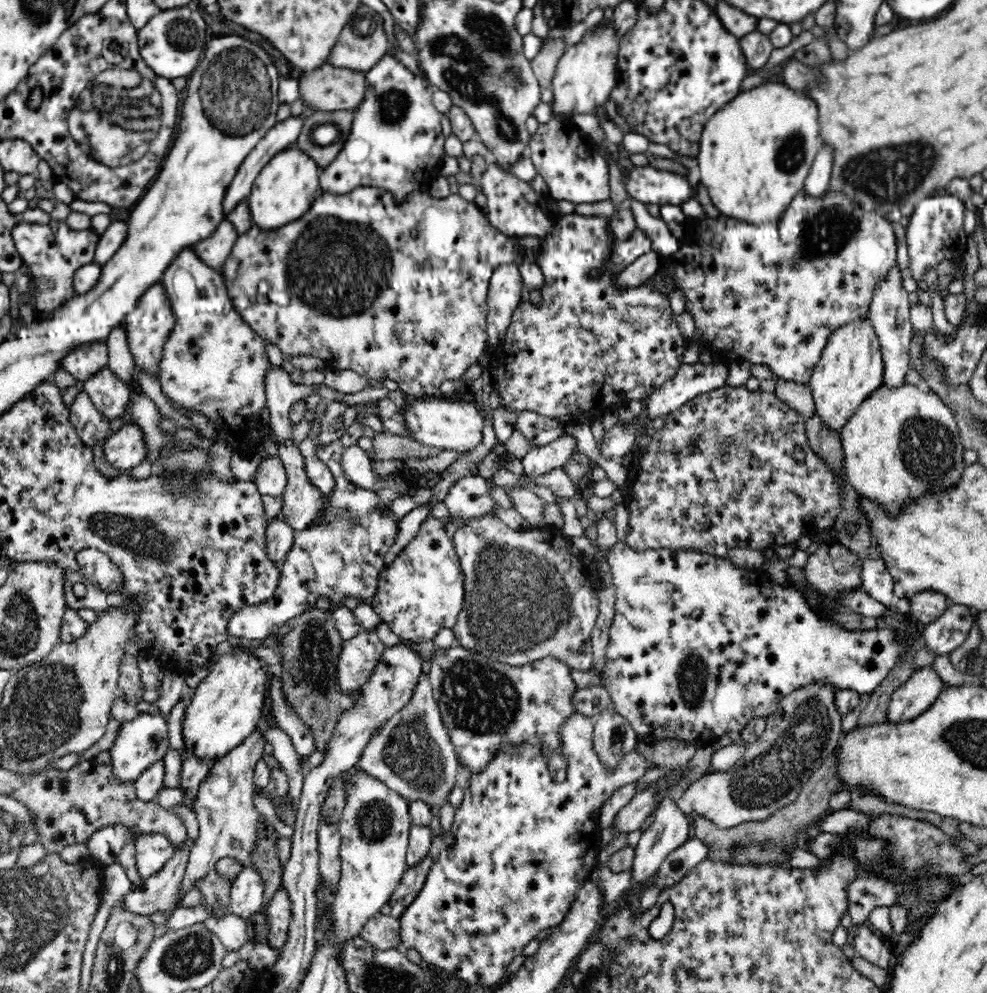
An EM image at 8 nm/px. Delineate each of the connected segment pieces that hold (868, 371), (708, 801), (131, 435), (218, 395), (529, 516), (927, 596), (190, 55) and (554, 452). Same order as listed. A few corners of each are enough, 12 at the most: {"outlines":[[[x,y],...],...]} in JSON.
{"outlines":[[[869,315],[832,331],[808,386],[838,435],[883,386]],[[832,685],[797,688],[730,770],[675,802],[717,827],[794,802],[842,738]],[[130,420],[106,438],[105,459],[120,471],[148,456],[142,429]],[[190,247],[160,281],[176,326],[158,377],[248,456],[264,339]],[[504,488],[528,526],[544,526],[546,501],[526,488]],[[932,590],[909,599],[909,616],[918,626],[940,618],[950,605]],[[199,8],[161,10],[138,31],[158,75],[188,78],[206,43]],[[564,432],[521,458],[523,473],[540,476],[562,467],[578,446]]]}

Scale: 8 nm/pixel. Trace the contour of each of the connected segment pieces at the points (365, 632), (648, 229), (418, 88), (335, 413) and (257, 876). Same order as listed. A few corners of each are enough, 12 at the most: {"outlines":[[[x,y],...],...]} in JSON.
{"outlines":[[[375,630],[343,641],[337,669],[346,697],[367,683],[386,650]],[[628,196],[636,226],[648,236],[652,251],[662,258],[678,252],[662,217]],[[386,53],[366,74],[330,194],[428,192],[434,86]],[[340,399],[320,416],[322,431],[315,444],[330,445],[358,417],[360,405]],[[244,867],[231,884],[231,912],[247,919],[262,906],[265,882]]]}

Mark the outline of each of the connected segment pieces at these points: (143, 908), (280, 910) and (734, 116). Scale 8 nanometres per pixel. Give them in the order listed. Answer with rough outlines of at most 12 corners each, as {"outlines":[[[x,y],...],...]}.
{"outlines":[[[189,837],[155,875],[131,884],[124,907],[173,912],[192,848]],[[279,887],[268,902],[266,943],[279,956],[287,939],[292,903]],[[773,78],[708,120],[720,214],[775,223],[820,146],[816,101]]]}

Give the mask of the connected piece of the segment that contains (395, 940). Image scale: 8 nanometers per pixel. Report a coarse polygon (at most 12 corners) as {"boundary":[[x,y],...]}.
{"boundary":[[380,911],[360,933],[374,948],[401,944],[399,919]]}

